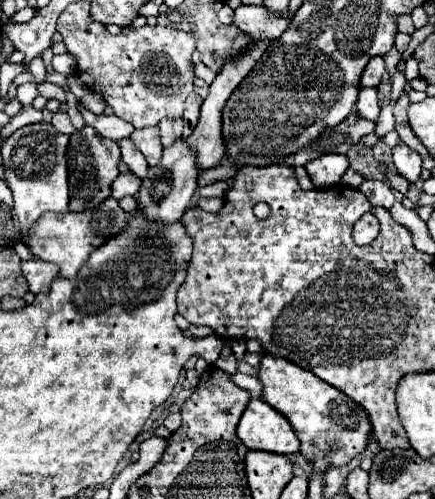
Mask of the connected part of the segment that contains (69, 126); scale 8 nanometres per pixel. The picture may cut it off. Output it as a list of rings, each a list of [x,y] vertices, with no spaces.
[[[57,111],[57,113],[53,115],[53,121],[51,121],[51,123],[55,125],[55,129],[57,129],[59,133],[73,133],[73,131],[75,131],[73,123],[69,121],[69,115],[63,113],[63,111]]]

